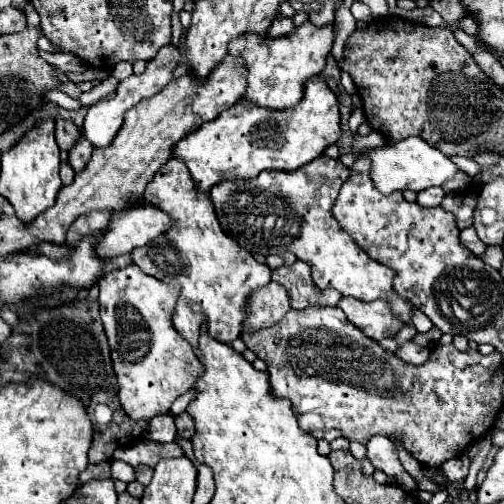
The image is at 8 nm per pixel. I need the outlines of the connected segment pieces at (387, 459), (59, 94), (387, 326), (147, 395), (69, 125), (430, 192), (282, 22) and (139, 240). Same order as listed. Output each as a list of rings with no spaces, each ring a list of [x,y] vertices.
[[[373,435],[367,443],[367,457],[375,465],[375,469],[381,469],[385,475],[395,477],[397,485],[411,491],[411,481],[415,480],[403,471],[403,467],[399,463],[399,457],[397,457],[397,447],[393,445],[393,441],[389,437]]]
[[[53,89],[53,91],[49,91],[47,95],[45,95],[49,101],[53,101],[53,103],[57,103],[59,107],[63,107],[63,109],[81,109],[83,105],[81,103],[77,103],[77,99],[71,99],[69,95],[65,95],[63,91],[57,91],[57,89]]]
[[[343,297],[337,307],[343,309],[347,319],[373,341],[393,337],[401,327],[401,323],[391,315],[391,309],[389,305],[385,305],[385,301],[365,303],[355,297]]]
[[[135,263],[99,279],[101,321],[119,381],[119,401],[131,419],[151,419],[169,413],[173,401],[189,391],[205,371],[191,345],[169,321],[175,303],[177,289],[169,289],[163,281],[149,277]]]
[[[57,119],[55,121],[55,137],[57,137],[59,149],[69,151],[77,143],[77,137],[81,137],[81,131],[73,125],[73,121]]]
[[[429,187],[421,193],[417,193],[417,203],[422,208],[434,208],[441,203],[443,195],[445,195],[445,191],[441,187]]]
[[[275,17],[271,27],[269,27],[269,37],[285,37],[285,35],[291,35],[293,31],[293,19],[289,17]]]
[[[143,203],[127,211],[115,211],[97,251],[105,259],[129,253],[163,235],[173,225],[173,219],[155,205]]]

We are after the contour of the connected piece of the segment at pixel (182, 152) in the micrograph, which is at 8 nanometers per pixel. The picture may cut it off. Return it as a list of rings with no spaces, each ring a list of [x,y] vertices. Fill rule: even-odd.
[[[315,77],[305,85],[305,97],[297,109],[273,113],[273,109],[257,109],[257,105],[237,101],[231,109],[221,113],[221,117],[183,137],[173,147],[173,157],[183,159],[189,167],[197,193],[209,195],[211,187],[223,181],[255,179],[265,169],[295,171],[319,157],[327,145],[333,145],[339,137],[341,123],[337,95],[321,77]]]

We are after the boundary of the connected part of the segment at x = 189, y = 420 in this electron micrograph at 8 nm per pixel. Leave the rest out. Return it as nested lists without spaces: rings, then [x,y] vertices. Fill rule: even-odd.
[[[187,411],[175,417],[175,425],[177,425],[177,431],[179,431],[185,439],[191,439],[191,437],[193,437],[193,433],[195,433],[195,421],[193,421],[193,417],[191,417]]]

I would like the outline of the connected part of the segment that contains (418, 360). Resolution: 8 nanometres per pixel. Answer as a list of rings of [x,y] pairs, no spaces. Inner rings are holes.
[[[407,341],[407,343],[403,343],[403,345],[395,351],[395,355],[397,355],[399,359],[403,359],[405,363],[421,365],[421,363],[425,363],[427,357],[429,357],[429,347],[421,347],[421,345],[413,343],[413,341]]]

